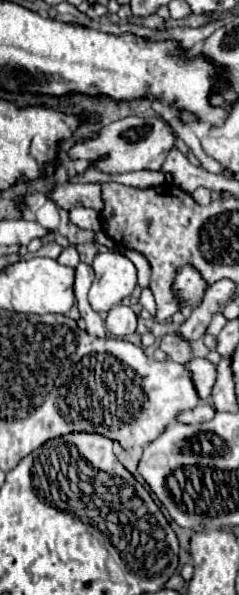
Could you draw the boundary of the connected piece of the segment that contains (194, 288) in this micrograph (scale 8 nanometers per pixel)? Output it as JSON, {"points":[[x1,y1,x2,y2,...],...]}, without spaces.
{"points":[[184,265,176,271,172,291,178,297,178,301,182,303,182,307,194,307,194,305,202,303,202,297,206,291,206,281,192,265]]}

